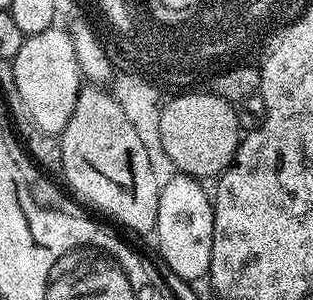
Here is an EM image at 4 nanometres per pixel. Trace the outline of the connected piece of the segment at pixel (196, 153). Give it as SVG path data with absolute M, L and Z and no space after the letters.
M211 93L204 97L186 97L171 105L166 118L159 130L164 132L170 155L178 160L179 173L195 178L205 178L204 176L217 178L234 163L234 156L240 143L240 129L238 112L229 100L222 100Z

